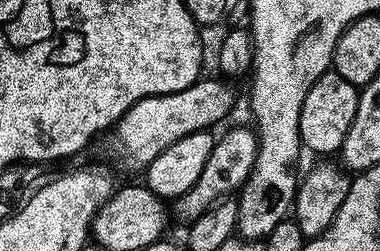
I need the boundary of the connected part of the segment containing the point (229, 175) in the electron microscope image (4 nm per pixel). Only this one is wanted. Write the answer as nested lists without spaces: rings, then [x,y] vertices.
[[[235,126],[222,135],[218,135],[213,152],[209,152],[209,160],[193,188],[181,197],[174,199],[173,214],[183,221],[183,224],[196,222],[209,208],[213,208],[225,198],[238,195],[243,185],[251,179],[253,164],[259,151],[259,136],[254,129],[247,126]]]

